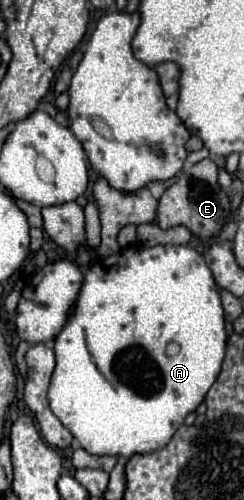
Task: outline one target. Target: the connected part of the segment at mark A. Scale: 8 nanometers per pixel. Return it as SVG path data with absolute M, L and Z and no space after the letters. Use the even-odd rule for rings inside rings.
M186 245L128 247L92 265L84 273L76 307L70 311L68 320L54 345L56 369L52 373L48 401L52 413L68 431L72 431L72 437L88 453L98 457L112 455L130 459L132 455L154 453L166 447L186 415L196 411L204 401L222 369L228 335L224 329L220 293L204 257ZM130 347L138 347L138 367L134 367L134 381L122 381L114 373L114 363L118 355ZM140 349L144 349L152 365L140 365ZM96 361L106 361L106 369L100 371L100 367L94 365Z

